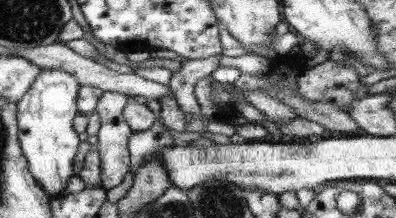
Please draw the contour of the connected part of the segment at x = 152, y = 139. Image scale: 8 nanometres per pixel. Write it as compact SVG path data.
M155 122L148 130L133 132L127 141L129 149L129 167L133 176L135 171L143 165L143 160L163 147L177 145L170 135L170 130L161 122Z

